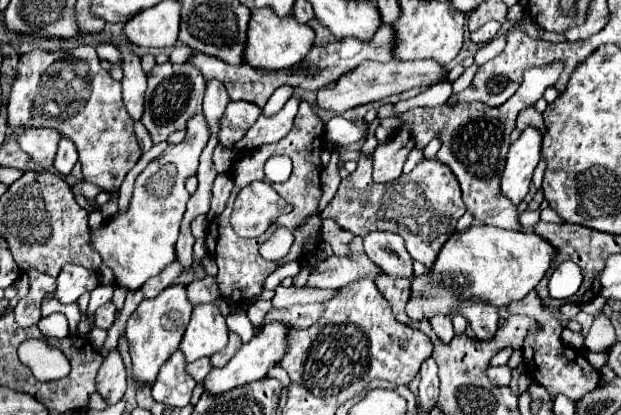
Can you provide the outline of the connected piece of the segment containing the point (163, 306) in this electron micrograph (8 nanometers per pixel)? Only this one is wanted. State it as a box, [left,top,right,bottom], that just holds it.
[126,285,192,389]

